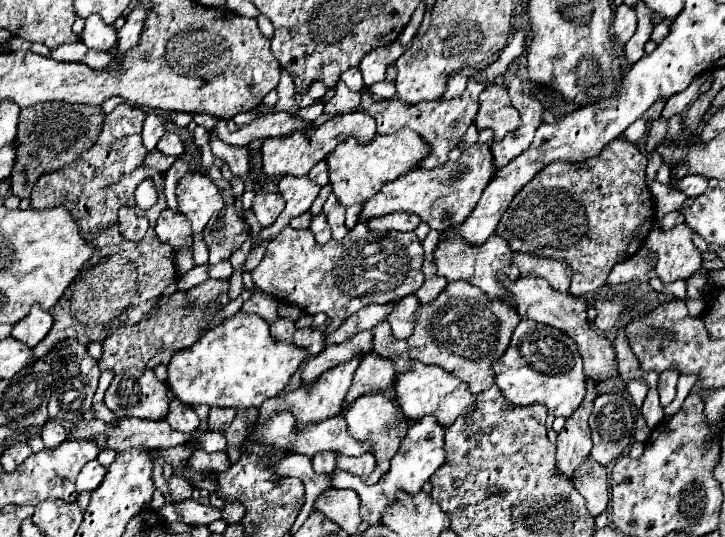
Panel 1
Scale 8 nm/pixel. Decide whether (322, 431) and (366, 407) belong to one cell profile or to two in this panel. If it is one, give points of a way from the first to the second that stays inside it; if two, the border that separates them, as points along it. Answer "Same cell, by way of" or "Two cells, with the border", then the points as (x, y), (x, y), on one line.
Two cells, with the border (343, 414), (346, 423), (349, 425), (350, 435), (353, 435), (354, 439), (362, 441), (368, 440), (371, 443), (370, 453)

